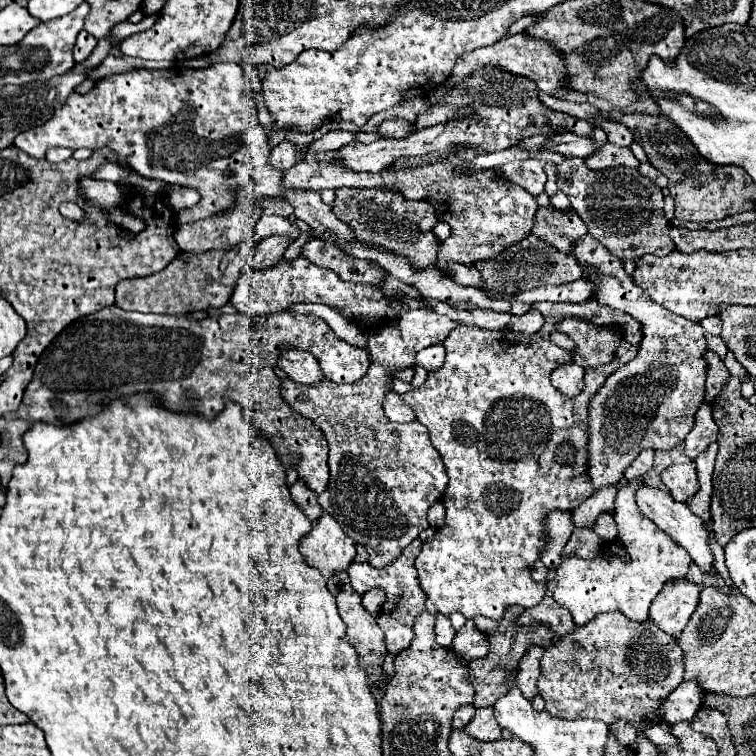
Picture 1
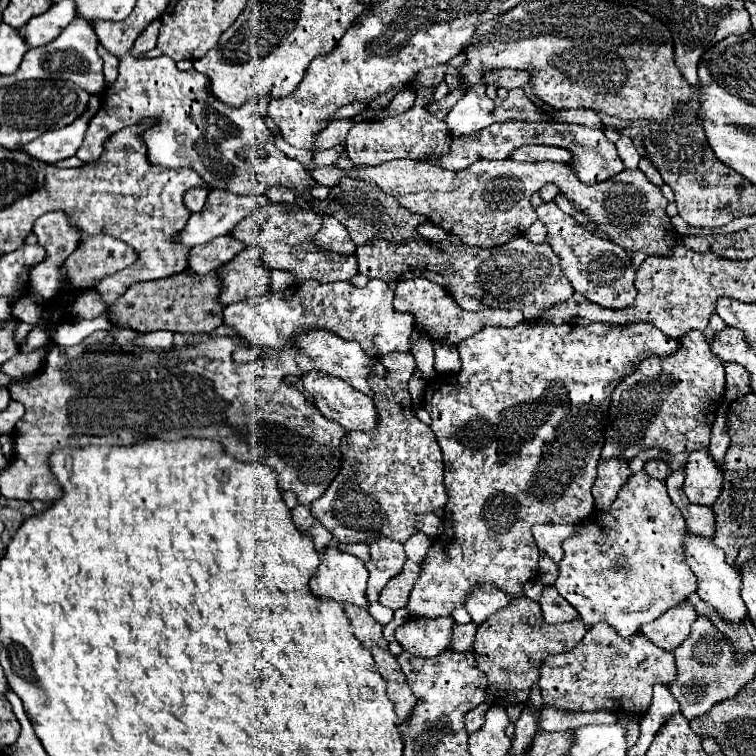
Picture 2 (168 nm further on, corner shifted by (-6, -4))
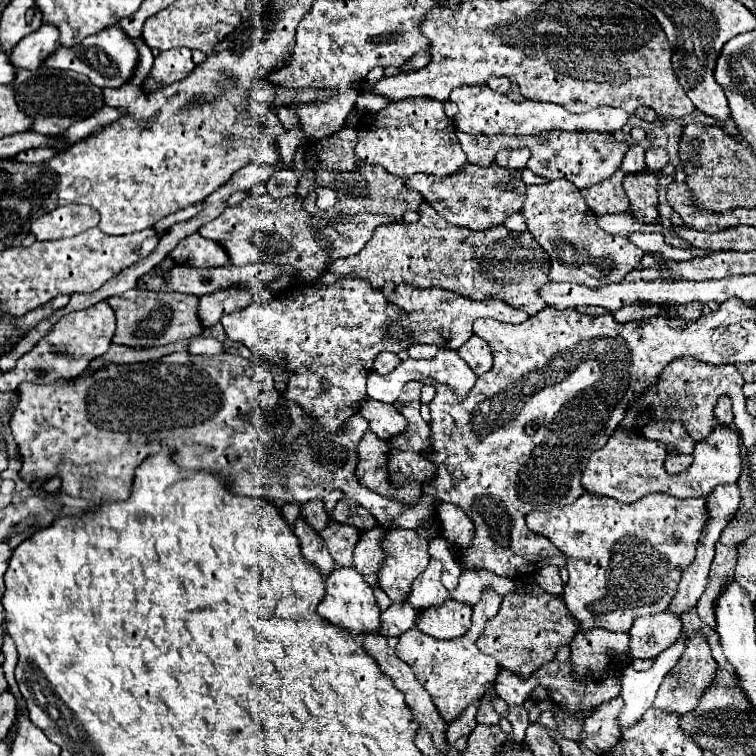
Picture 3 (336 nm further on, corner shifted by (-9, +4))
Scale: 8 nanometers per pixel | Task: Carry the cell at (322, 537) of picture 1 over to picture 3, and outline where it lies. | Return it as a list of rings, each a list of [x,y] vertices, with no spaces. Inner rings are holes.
[[[353,566],[335,568],[325,578],[325,598],[319,602],[317,612],[319,612],[321,618],[349,630],[353,636],[363,634],[363,632],[379,630],[379,614],[381,614],[381,610],[377,608],[373,588],[365,582],[365,578]]]

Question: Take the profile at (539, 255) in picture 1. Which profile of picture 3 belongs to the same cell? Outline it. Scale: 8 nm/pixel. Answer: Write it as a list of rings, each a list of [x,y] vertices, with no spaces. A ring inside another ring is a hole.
[[[427,202],[419,210],[421,220],[415,224],[393,222],[377,226],[367,246],[351,256],[331,264],[339,276],[359,276],[381,288],[385,282],[413,284],[419,288],[445,288],[465,298],[487,300],[499,298],[529,316],[535,316],[547,304],[539,290],[549,282],[549,254],[539,246],[531,232],[513,232],[505,226],[493,226],[483,232],[449,224]]]

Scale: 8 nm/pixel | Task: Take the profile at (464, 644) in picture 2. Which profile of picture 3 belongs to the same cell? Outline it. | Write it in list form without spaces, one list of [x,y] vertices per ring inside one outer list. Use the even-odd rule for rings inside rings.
[[[457,600],[427,608],[419,614],[417,628],[437,640],[453,640],[471,628],[471,606]]]

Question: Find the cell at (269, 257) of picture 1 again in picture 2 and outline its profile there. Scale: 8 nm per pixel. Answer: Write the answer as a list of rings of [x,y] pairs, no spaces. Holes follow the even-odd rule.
[[[242,250],[240,254],[236,254],[236,258],[232,258],[232,262],[226,262],[218,274],[220,280],[220,294],[218,294],[218,302],[222,306],[230,306],[248,298],[258,298],[264,296],[270,288],[270,272],[264,266],[256,264],[256,258],[260,258],[260,250]]]

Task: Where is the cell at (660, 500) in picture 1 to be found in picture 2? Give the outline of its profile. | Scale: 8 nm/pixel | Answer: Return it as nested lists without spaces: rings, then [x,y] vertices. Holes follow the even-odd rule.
[[[686,534],[686,562],[688,566],[692,568],[692,572],[696,574],[696,580],[698,580],[698,596],[708,604],[712,606],[720,618],[724,622],[728,622],[730,626],[738,626],[746,620],[746,604],[744,600],[740,598],[740,590],[742,590],[742,584],[740,584],[740,574],[728,566],[724,562],[724,552],[720,548],[714,546],[712,540],[708,538],[698,538],[694,534]]]

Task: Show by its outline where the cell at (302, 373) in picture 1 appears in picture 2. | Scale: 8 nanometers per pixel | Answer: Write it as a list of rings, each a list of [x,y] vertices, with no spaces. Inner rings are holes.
[[[308,372],[302,378],[306,392],[310,392],[310,396],[316,402],[316,408],[328,418],[328,420],[336,420],[338,424],[342,424],[346,430],[362,430],[368,432],[372,428],[378,426],[378,410],[374,406],[374,402],[364,396],[362,392],[354,390],[348,382],[322,374],[322,372]]]

